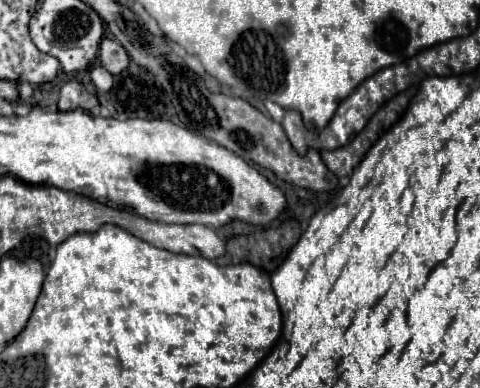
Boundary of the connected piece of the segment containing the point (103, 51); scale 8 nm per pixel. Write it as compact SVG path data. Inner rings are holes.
M104 38L100 42L100 52L98 52L100 64L110 72L110 74L120 74L122 70L128 68L130 58L126 54L126 50L122 48L120 42L112 40L112 38Z

